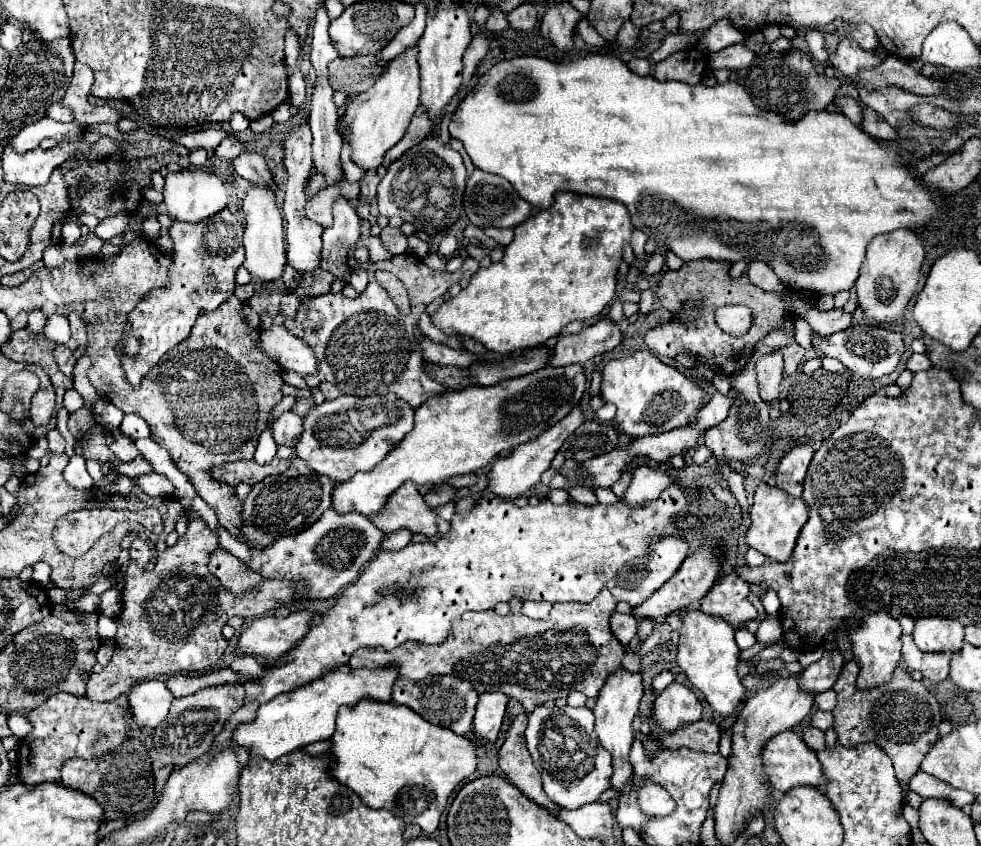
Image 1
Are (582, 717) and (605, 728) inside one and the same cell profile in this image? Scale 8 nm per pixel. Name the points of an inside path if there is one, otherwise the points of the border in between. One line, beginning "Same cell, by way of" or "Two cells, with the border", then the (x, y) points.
Two cells, with the border (593, 710), (595, 715), (594, 731), (597, 735), (597, 742), (601, 748), (604, 748), (611, 755), (613, 773), (610, 788)

